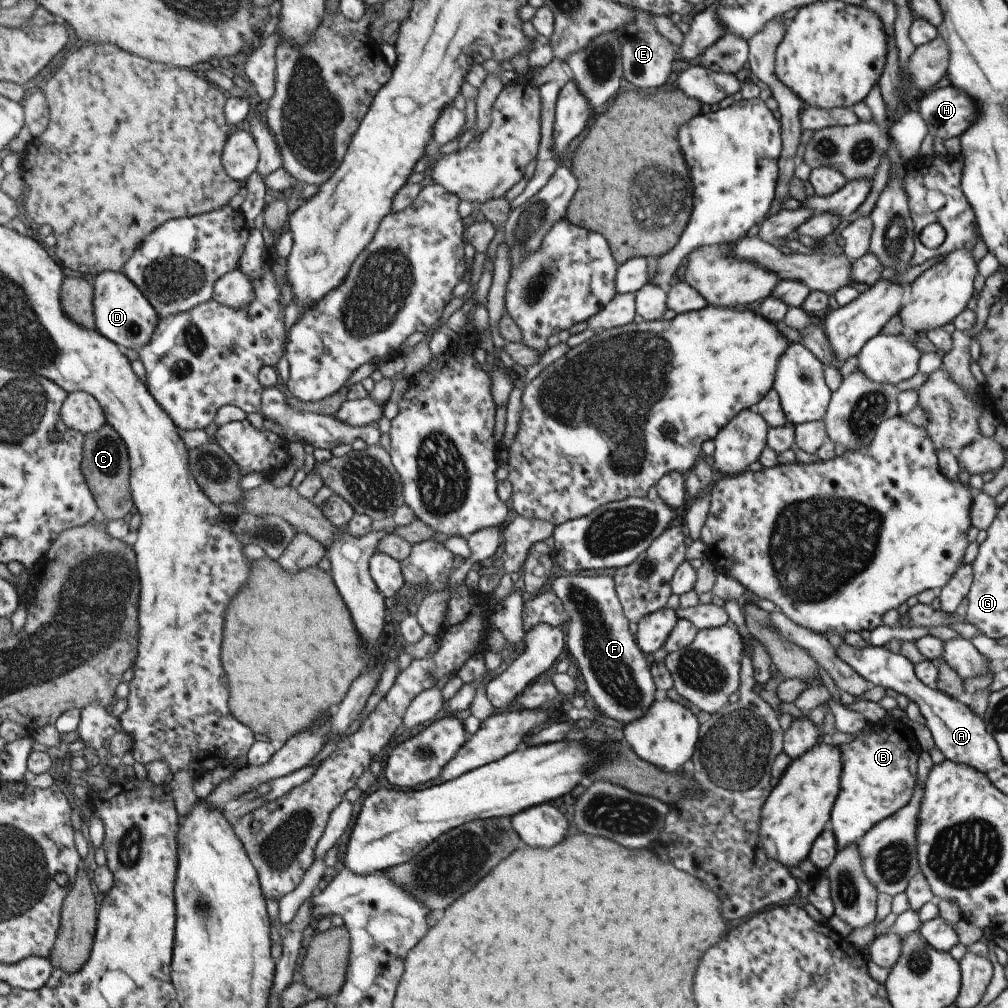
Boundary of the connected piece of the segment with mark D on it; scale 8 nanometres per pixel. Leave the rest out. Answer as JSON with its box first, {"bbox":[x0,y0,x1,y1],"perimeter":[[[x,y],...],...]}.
{"bbox":[92,271,159,352],"perimeter":[[[105,271],[96,275],[92,285],[92,311],[94,329],[100,336],[136,352],[149,342],[159,319],[143,293],[122,272]]]}

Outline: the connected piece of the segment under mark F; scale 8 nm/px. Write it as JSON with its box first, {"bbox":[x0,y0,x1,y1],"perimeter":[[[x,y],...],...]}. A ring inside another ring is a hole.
{"bbox":[549,573,659,726],"perimeter":[[[570,573],[550,580],[549,590],[562,602],[566,612],[563,624],[568,656],[579,668],[585,690],[598,710],[625,726],[639,718],[659,697],[649,672],[649,657],[639,650],[627,626],[628,620],[618,601],[612,577]]]}

